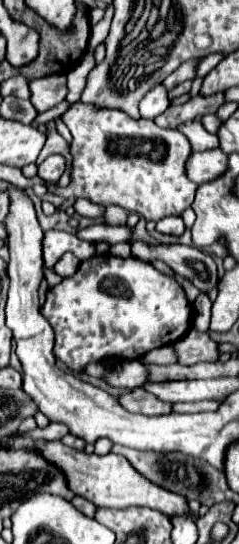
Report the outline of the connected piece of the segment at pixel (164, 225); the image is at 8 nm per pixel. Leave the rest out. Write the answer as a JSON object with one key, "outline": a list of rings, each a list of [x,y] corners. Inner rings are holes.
{"outline":[[[165,216],[163,220],[157,222],[157,232],[163,232],[163,234],[181,236],[183,230],[185,230],[185,224],[183,224],[181,216]]]}

